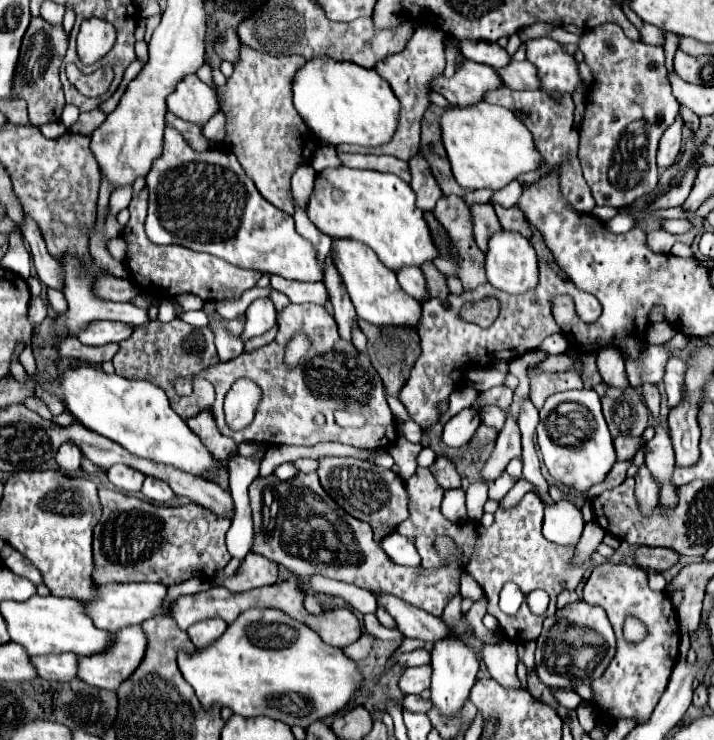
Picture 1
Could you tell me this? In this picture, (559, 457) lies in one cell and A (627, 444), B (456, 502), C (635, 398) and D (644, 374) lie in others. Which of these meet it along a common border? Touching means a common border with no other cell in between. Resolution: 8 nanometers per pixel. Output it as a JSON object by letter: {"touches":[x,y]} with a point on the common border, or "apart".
{"A":{"touches":[615,449]},"B":"apart","C":{"touches":[602,411]},"D":"apart"}

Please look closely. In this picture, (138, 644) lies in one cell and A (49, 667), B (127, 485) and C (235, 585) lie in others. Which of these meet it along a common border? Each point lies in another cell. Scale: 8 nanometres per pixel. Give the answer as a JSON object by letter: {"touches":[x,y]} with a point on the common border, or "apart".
{"A":{"touches":[77,666]},"B":"apart","C":"apart"}

